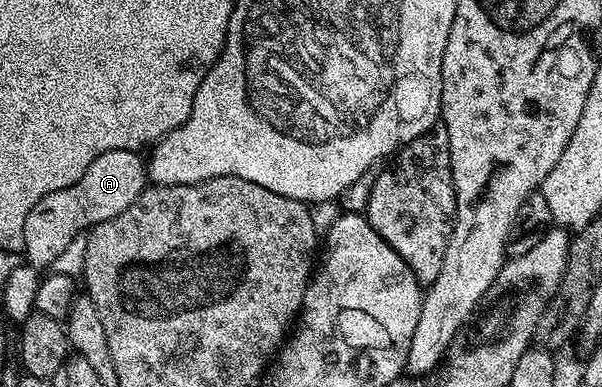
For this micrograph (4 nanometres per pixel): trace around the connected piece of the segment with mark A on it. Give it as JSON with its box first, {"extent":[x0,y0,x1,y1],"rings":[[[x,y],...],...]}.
{"extent":[22,149,149,271],"rings":[[[111,149],[106,151],[106,155],[98,155],[98,159],[94,159],[94,163],[90,163],[90,167],[86,167],[86,175],[82,175],[82,179],[78,179],[78,183],[74,183],[62,191],[54,191],[54,195],[46,195],[46,199],[34,203],[30,215],[26,215],[22,253],[27,264],[33,265],[39,271],[47,270],[75,236],[93,229],[94,226],[106,219],[114,219],[114,215],[122,215],[122,211],[126,211],[126,207],[130,207],[130,203],[134,203],[134,199],[138,199],[138,195],[149,184],[149,181],[145,158],[137,150]]]}

